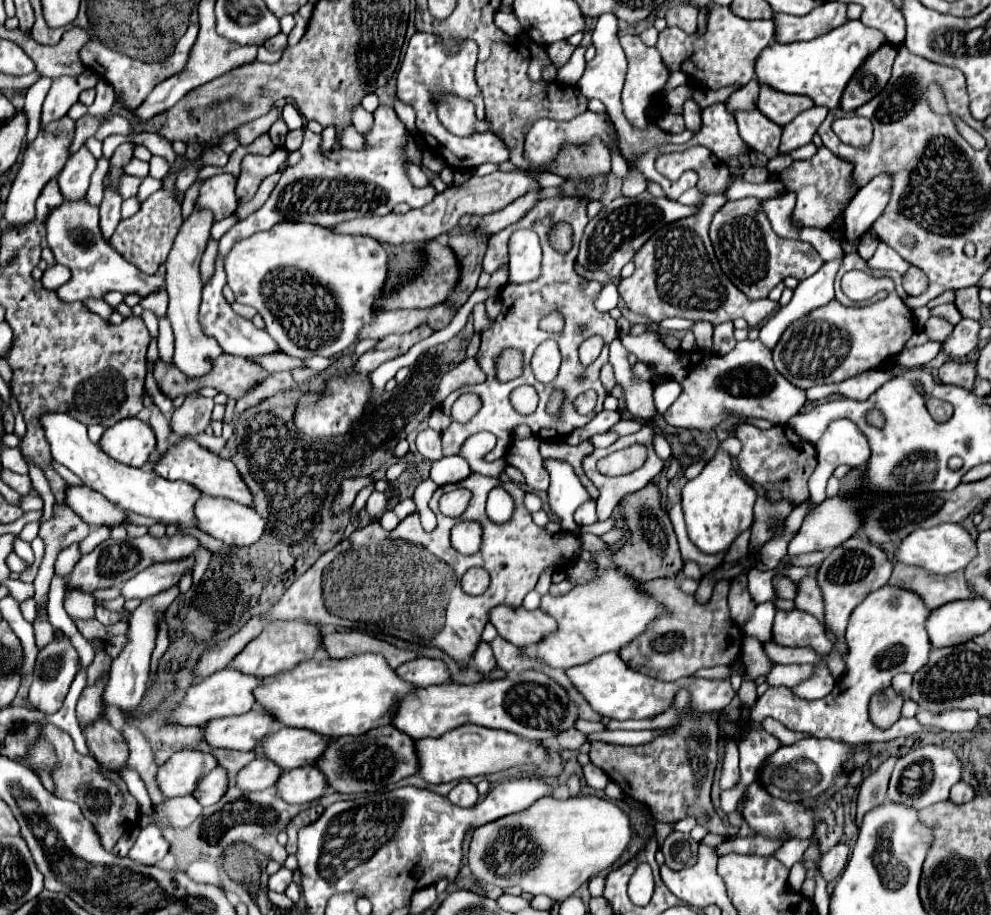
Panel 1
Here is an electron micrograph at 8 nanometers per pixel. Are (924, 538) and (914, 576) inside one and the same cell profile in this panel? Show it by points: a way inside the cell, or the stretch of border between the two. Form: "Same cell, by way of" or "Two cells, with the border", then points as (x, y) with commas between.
Two cells, with the border (898, 562), (905, 565), (923, 567), (923, 569), (939, 575), (950, 575), (957, 571), (964, 571)

